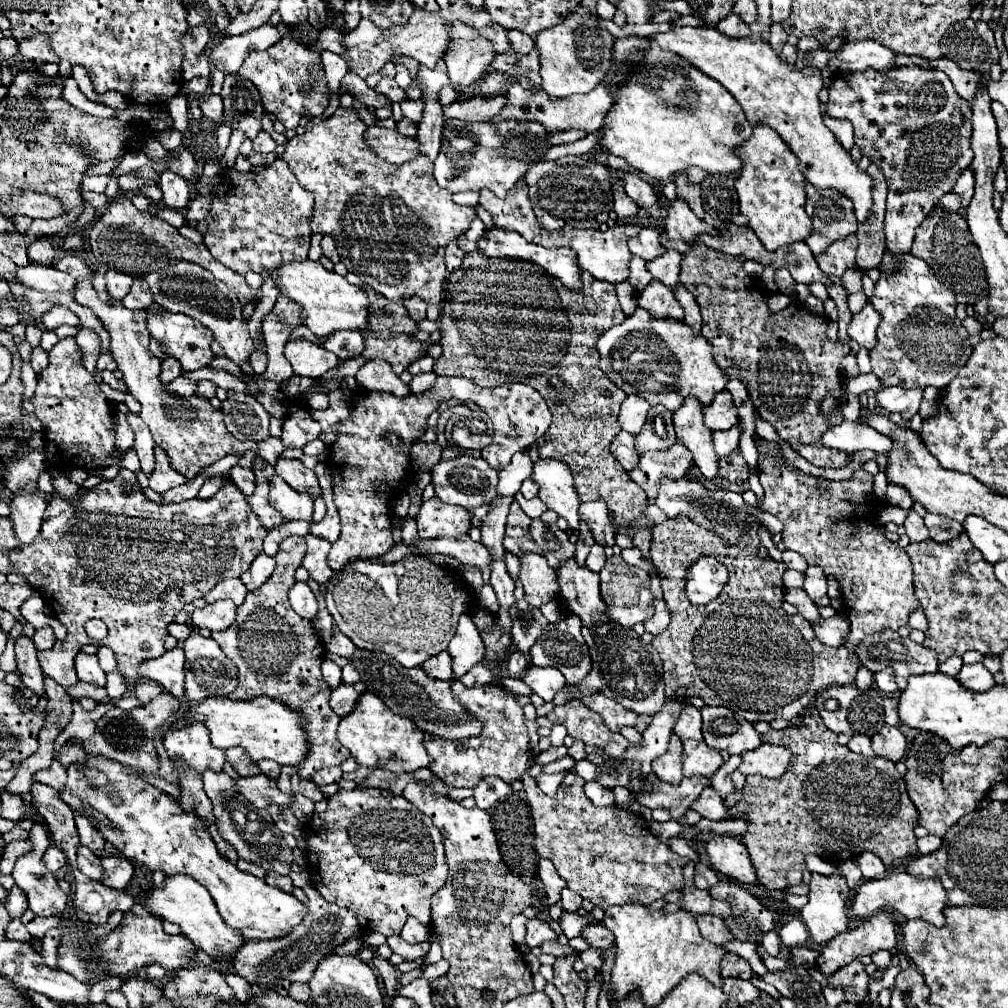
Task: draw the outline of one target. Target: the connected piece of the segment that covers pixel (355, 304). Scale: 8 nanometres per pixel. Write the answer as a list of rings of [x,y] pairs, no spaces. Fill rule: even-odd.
[[[302,261],[302,263],[282,263],[274,271],[262,271],[262,279],[274,277],[278,279],[278,289],[294,303],[302,307],[300,321],[306,325],[316,337],[326,337],[332,331],[340,329],[358,329],[366,327],[368,319],[368,295],[362,287],[350,285],[346,277],[326,271],[318,261]]]

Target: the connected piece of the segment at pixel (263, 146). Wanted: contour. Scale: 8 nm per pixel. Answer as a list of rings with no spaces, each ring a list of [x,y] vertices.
[[[260,131],[258,137],[256,137],[252,143],[254,143],[254,151],[260,153],[260,155],[272,153],[272,151],[276,149],[276,141],[274,141],[266,131]]]

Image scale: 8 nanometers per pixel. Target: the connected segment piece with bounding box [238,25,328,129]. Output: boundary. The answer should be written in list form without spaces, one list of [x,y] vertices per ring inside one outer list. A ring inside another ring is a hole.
[[[280,25],[280,29],[282,29],[282,35],[284,35],[284,37],[282,37],[282,41],[278,41],[276,45],[272,45],[272,47],[270,47],[270,49],[266,49],[266,51],[252,51],[252,53],[250,53],[250,55],[248,55],[246,59],[244,59],[242,67],[238,69],[238,75],[242,75],[244,79],[250,79],[250,81],[252,81],[252,83],[256,85],[256,89],[260,91],[260,97],[262,97],[262,103],[264,103],[264,107],[266,107],[266,111],[268,111],[268,113],[276,115],[276,119],[278,119],[278,121],[280,121],[280,123],[282,123],[282,125],[284,125],[286,129],[296,129],[296,127],[300,125],[300,119],[302,119],[302,115],[304,115],[306,111],[308,111],[308,113],[312,113],[312,115],[320,115],[320,113],[322,113],[322,111],[324,111],[324,109],[328,107],[328,87],[326,87],[326,79],[324,79],[324,71],[320,71],[320,73],[318,73],[318,69],[322,69],[322,67],[320,67],[320,53],[312,51],[312,49],[310,49],[310,47],[306,47],[306,45],[300,45],[300,43],[296,43],[296,41],[294,41],[294,39],[290,37],[290,27],[288,27],[288,25],[286,25],[286,27],[284,27],[284,25]],[[310,69],[316,69],[316,73],[318,73],[318,79],[316,79],[316,85],[312,87],[312,93],[308,93],[308,97],[304,97],[304,95],[300,93],[300,85],[304,83],[304,77],[308,77]]]

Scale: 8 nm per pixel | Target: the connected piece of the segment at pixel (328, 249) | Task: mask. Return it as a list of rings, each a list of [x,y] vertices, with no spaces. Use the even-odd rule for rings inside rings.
[[[324,235],[324,237],[322,237],[322,249],[324,249],[324,255],[326,255],[332,263],[338,263],[338,261],[340,261],[340,257],[338,257],[338,253],[336,253],[336,247],[334,247],[332,237],[328,237],[328,235]]]

